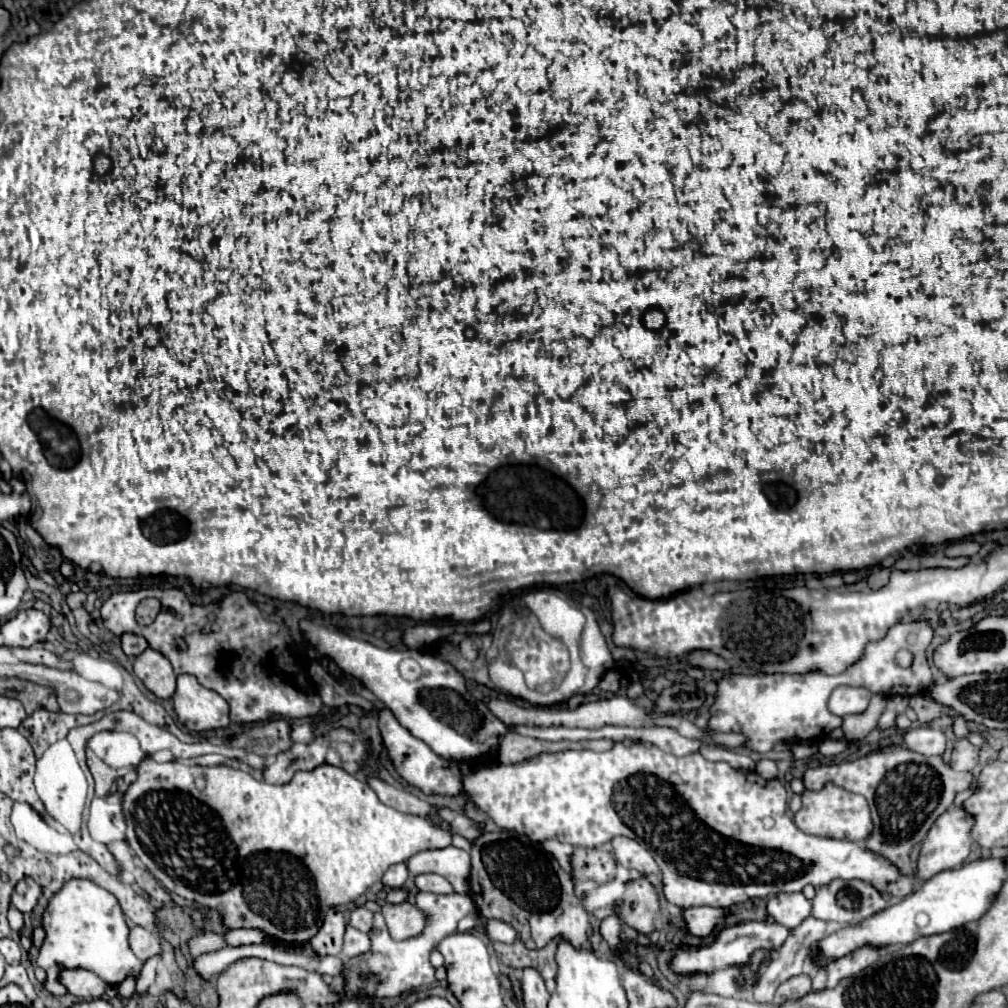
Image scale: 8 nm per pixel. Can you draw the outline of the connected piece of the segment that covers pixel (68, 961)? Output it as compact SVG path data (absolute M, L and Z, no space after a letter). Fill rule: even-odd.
M73 878L65 882L65 886L51 896L43 912L41 926L47 936L39 950L37 966L47 972L45 988L55 996L67 994L67 988L63 982L59 982L63 970L83 968L95 972L109 986L119 986L125 978L137 978L141 972L143 962L131 952L127 944L129 928L117 898L95 882L85 878Z

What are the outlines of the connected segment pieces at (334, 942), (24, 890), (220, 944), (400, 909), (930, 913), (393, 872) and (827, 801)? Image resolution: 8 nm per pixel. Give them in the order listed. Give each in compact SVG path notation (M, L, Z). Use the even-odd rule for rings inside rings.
M331 908L327 914L325 914L325 920L323 920L323 926L319 928L319 932L311 938L311 946L317 954L333 954L333 956L339 956L341 954L341 946L343 946L343 934L345 934L345 916Z
M23 878L21 882L17 882L17 886L13 890L11 904L19 912L31 912L33 906L37 904L39 896L41 896L41 886L33 878Z
M205 930L203 936L197 936L189 942L189 948L191 948L193 956L201 956L205 952L215 952L215 950L221 950L225 946L227 946L227 942L225 942L223 934L215 934L211 930Z
M403 902L403 904L383 904L381 908L389 934L395 940L405 940L411 936L417 936L423 926L425 926L425 916L421 910L417 910L413 904Z
M993 858L975 860L953 870L943 870L933 878L929 878L917 892L909 894L903 902L879 912L877 916L865 920L863 924L843 926L841 930L817 942L817 950L823 956L821 960L841 958L865 944L871 944L877 948L891 946L891 944L907 944L921 936L941 934L957 926L963 926L965 922L979 920L989 908L995 894L999 892L1005 878L1007 878L1007 868L1003 860L993 860Z
M399 862L399 864L391 866L383 876L383 884L387 888L401 888L405 884L405 864Z
M825 784L821 790L805 790L803 792L803 808L795 814L795 824L805 834L853 840L853 842L865 840L873 828L867 800L863 796L853 794L835 784Z

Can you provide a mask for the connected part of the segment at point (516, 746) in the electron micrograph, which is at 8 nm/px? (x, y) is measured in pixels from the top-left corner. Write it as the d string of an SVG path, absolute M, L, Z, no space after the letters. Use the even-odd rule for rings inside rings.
M509 732L505 736L505 740L501 742L501 750L499 750L499 760L503 764L517 764L525 758L537 756L541 752L561 752L561 750L593 750L593 752L601 752L601 750L609 750L611 748L611 740L591 740L591 744L587 740L581 742L569 742L569 740L561 740L561 742L543 742L537 738L527 738L527 736L519 736L515 732Z

